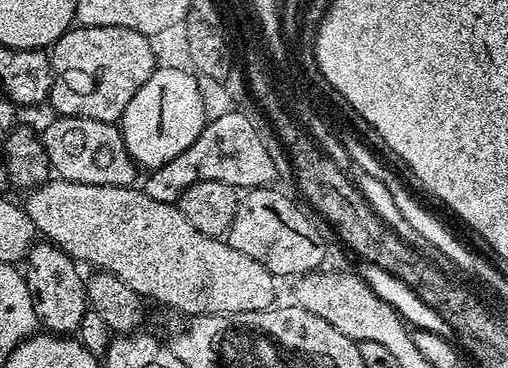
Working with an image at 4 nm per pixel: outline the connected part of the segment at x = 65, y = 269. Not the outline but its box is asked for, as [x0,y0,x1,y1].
[23,242,90,333]

